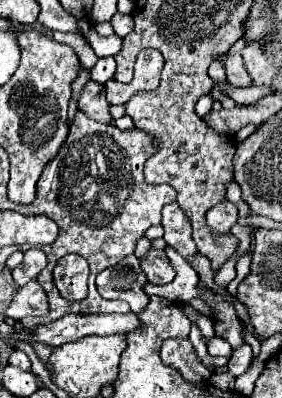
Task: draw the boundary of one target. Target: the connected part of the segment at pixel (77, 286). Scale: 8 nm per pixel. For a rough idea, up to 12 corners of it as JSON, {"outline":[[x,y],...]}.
{"outline":[[64,255],[54,283],[66,300],[88,295],[88,263]]}

